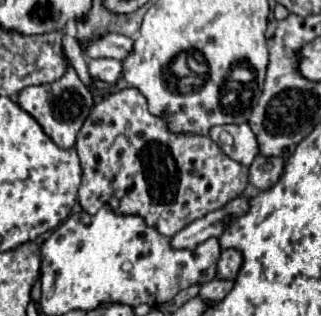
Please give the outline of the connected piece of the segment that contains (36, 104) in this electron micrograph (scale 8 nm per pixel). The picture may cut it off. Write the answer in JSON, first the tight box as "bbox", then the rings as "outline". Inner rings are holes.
{"bbox":[16,68,94,148],"outline":[[[68,68],[66,74],[52,82],[52,84],[40,84],[40,86],[30,86],[24,88],[18,98],[16,98],[18,106],[22,110],[26,110],[32,118],[36,118],[36,122],[42,126],[42,130],[60,146],[60,148],[72,148],[76,142],[76,134],[82,128],[86,116],[90,114],[92,106],[94,106],[94,98],[92,92],[82,84],[82,80],[78,78],[78,74],[74,72],[74,68]]]}

